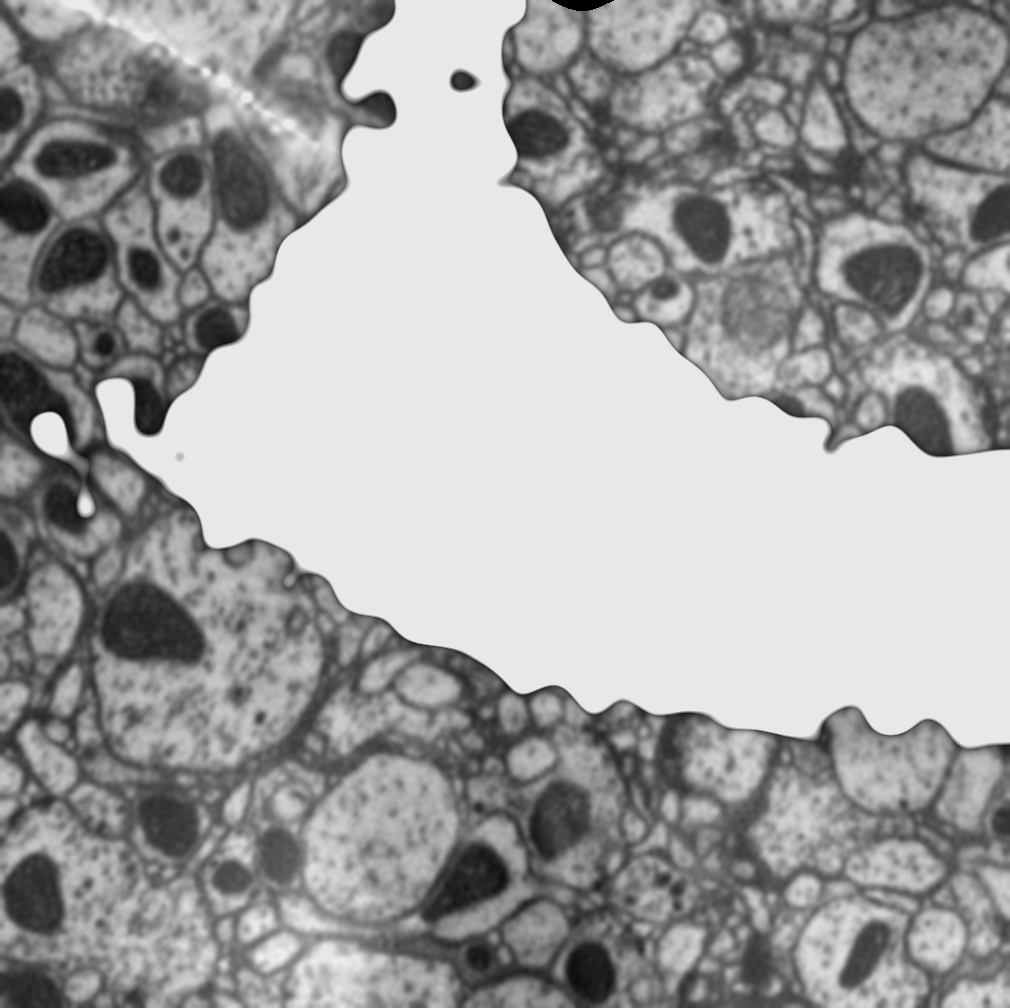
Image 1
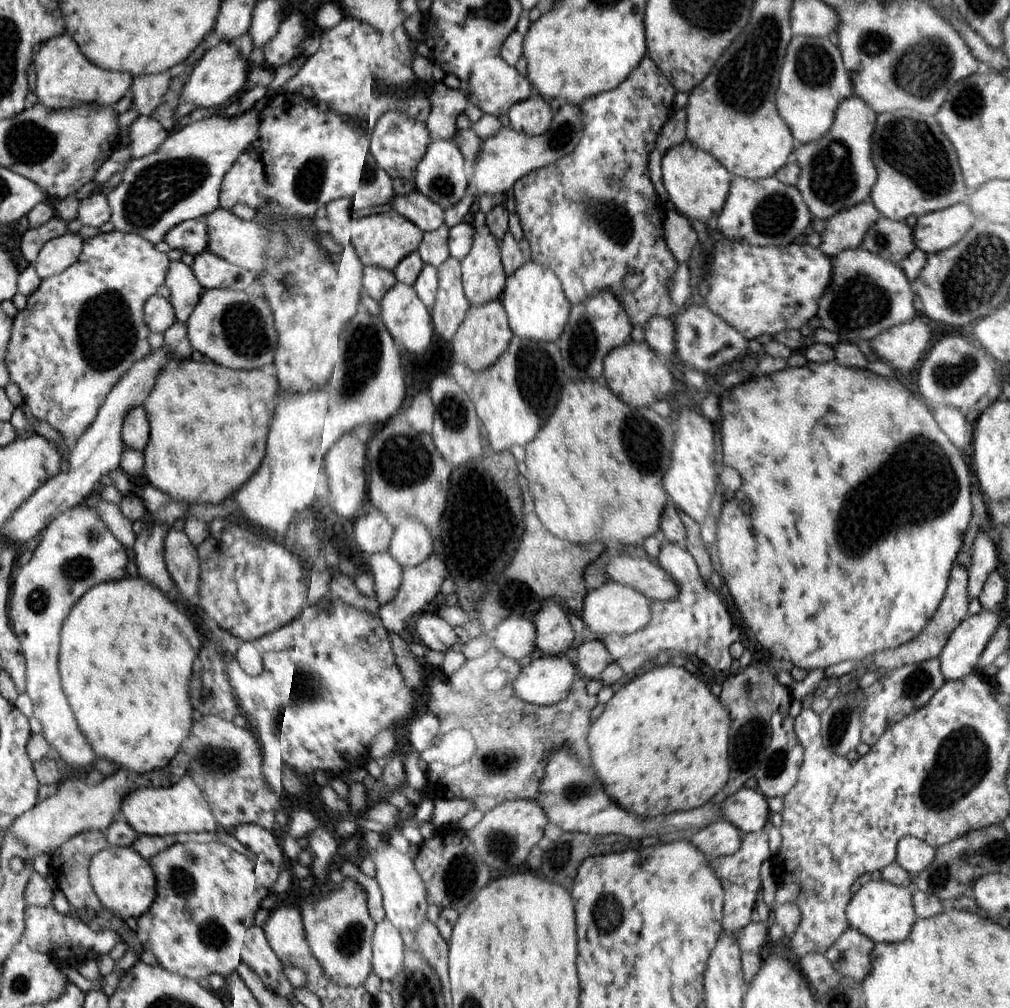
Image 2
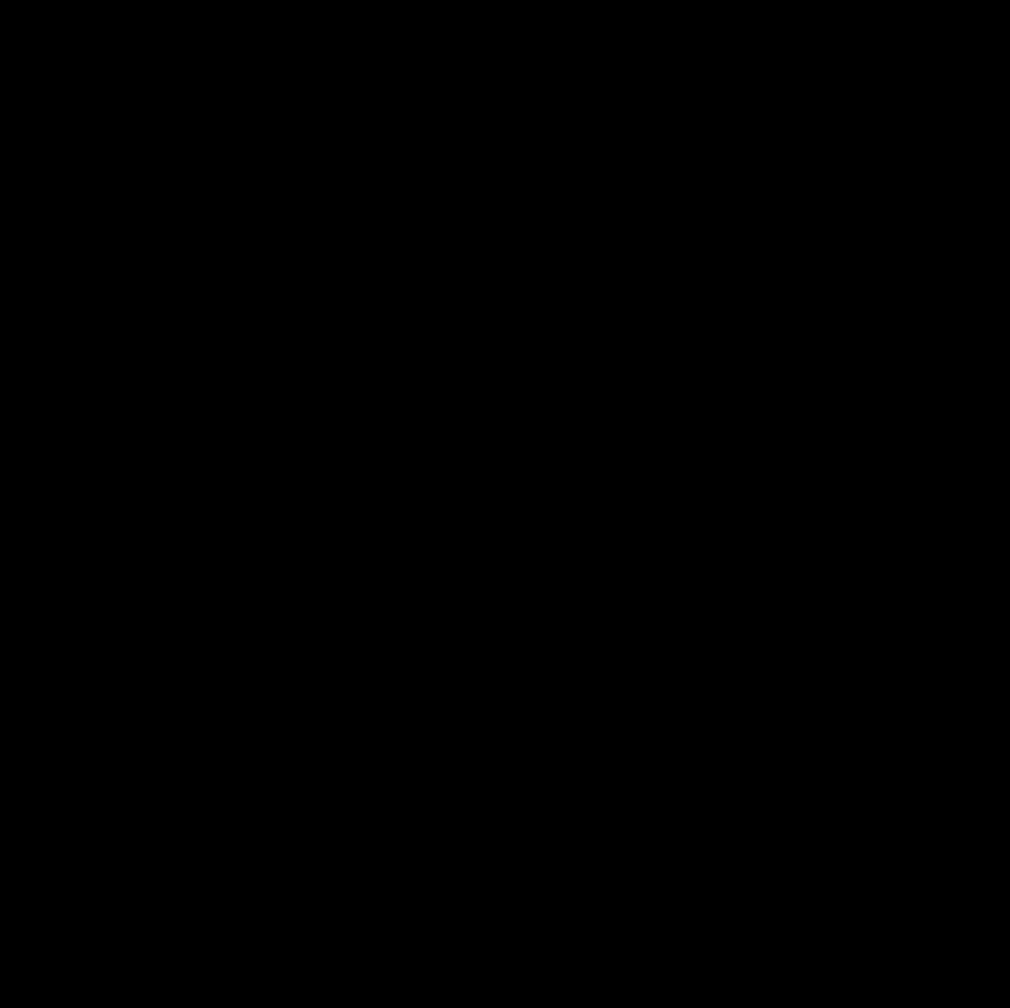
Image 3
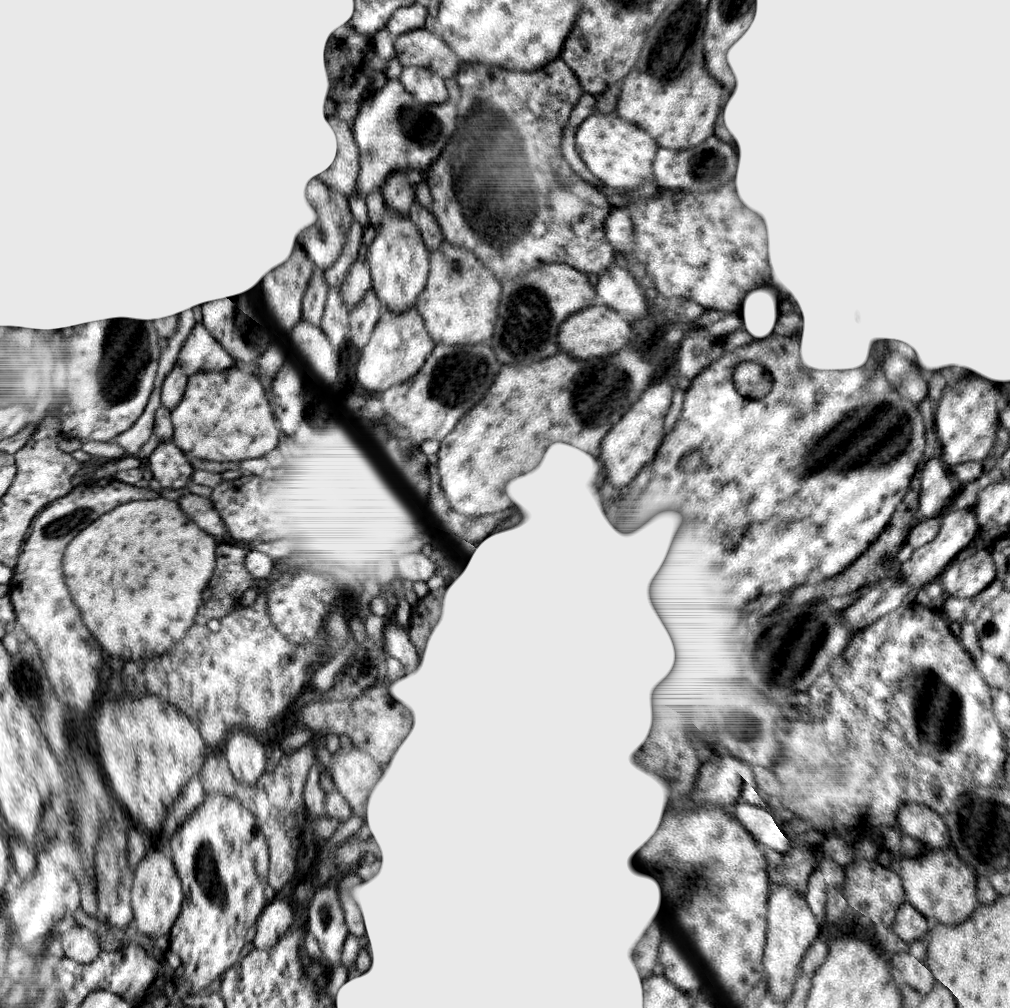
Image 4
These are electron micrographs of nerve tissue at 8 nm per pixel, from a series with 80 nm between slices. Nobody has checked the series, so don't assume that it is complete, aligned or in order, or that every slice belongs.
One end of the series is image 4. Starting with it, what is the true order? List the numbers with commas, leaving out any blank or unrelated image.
4, 1, 2

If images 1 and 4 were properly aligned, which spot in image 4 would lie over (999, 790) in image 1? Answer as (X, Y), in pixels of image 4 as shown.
(22, 645)

